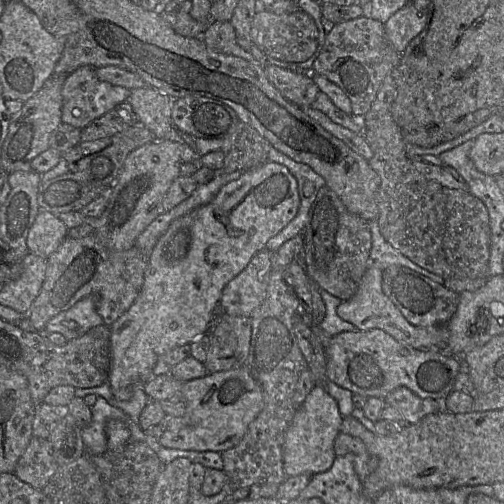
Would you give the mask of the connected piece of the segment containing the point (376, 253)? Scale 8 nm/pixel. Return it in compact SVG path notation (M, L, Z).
M373 220L369 222L369 224L372 237L372 247L368 258L368 267L378 268L382 270L383 273L383 271L390 266L404 266L443 285L444 279L442 277L417 265L386 241L380 231L378 220Z

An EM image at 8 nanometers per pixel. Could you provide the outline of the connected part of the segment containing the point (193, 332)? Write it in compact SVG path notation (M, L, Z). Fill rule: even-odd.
M268 161L254 169L247 170L241 176L225 184L206 205L191 211L173 220L167 230L161 235L147 256L147 268L144 273L144 281L139 294L129 309L110 325L110 368L107 383L110 385L114 400L129 400L136 386L143 385L152 378L153 369L160 356L165 355L171 349L184 344L190 344L199 337L209 333L210 323L219 312L222 291L226 284L242 272L251 261L252 257L266 248L268 241L285 228L296 216L300 206L300 196L296 178L287 167L279 163Z

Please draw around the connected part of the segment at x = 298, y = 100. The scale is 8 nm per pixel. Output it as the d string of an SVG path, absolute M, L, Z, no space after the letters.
M275 65L265 66L269 81L289 102L301 107L312 107L320 92L312 73L296 72Z

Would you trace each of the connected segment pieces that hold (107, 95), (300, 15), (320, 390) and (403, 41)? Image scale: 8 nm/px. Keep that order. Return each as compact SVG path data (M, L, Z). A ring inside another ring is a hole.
M80 67L67 76L62 88L62 122L83 129L119 104L127 101L130 95L130 89L100 80L96 68Z
M267 9L255 14L251 38L264 54L280 61L299 63L307 61L316 52L319 31L314 19L301 9L283 14L276 14Z
M316 385L296 412L285 434L283 449L284 471L289 476L318 474L329 470L336 458L334 442L340 433L343 416L337 401L323 385Z
M407 3L384 23L384 30L393 48L401 54L409 42L425 28L427 22L428 9L417 9Z

